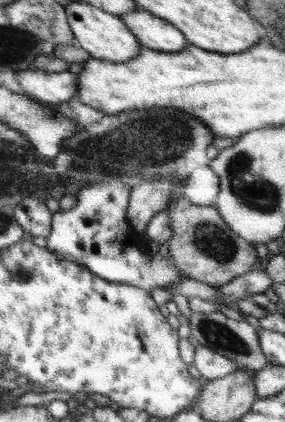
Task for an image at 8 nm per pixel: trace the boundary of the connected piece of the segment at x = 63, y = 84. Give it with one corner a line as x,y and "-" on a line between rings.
26,69
16,72
16,75
19,85
41,101
55,105
76,97
78,77
69,70
51,73

